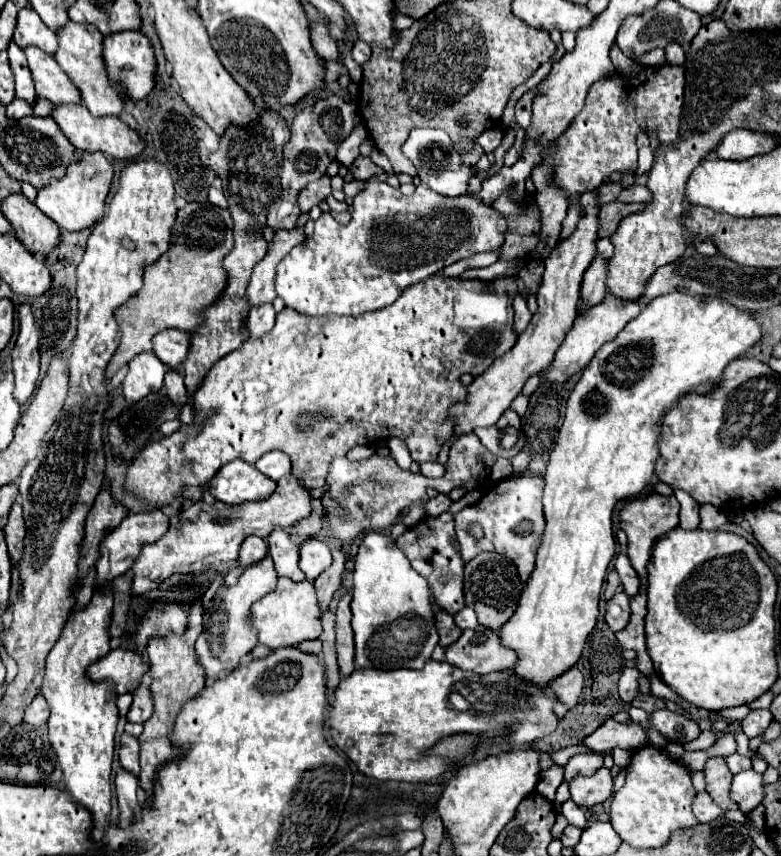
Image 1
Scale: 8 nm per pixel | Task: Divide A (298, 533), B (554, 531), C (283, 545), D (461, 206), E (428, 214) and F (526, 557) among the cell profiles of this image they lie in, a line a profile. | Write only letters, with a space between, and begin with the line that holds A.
A
B
C
D E
F

